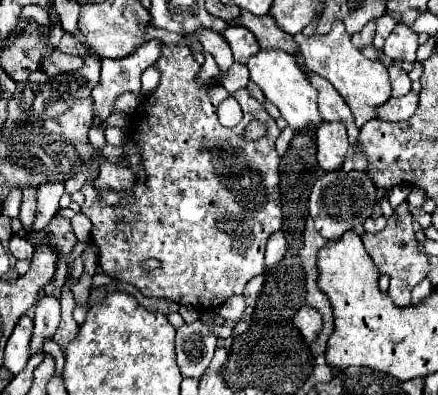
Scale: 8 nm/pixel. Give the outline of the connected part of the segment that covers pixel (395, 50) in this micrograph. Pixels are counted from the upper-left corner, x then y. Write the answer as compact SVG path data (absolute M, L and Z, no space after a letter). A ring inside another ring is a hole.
M396 24L384 44L384 54L398 62L414 62L418 50L418 34L404 24Z

